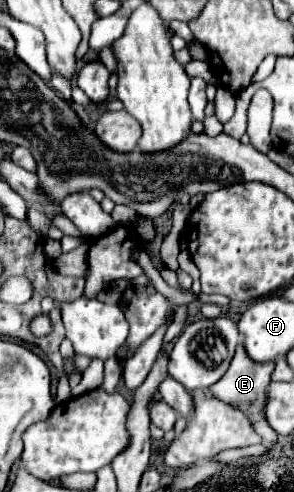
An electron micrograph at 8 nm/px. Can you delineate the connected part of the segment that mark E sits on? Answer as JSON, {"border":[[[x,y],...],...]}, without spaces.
{"border":[[[239,344],[237,346],[237,352],[231,360],[231,366],[229,370],[223,374],[223,378],[219,382],[215,382],[211,388],[209,388],[209,394],[229,406],[235,406],[235,408],[245,408],[245,414],[251,418],[251,426],[255,428],[255,432],[263,438],[263,442],[267,444],[275,444],[277,442],[277,434],[275,430],[271,430],[271,426],[267,424],[265,420],[265,394],[267,394],[267,386],[271,382],[271,372],[273,372],[275,364],[257,364],[257,362],[251,362],[251,358],[247,358],[247,352],[243,350],[243,346]]]}

